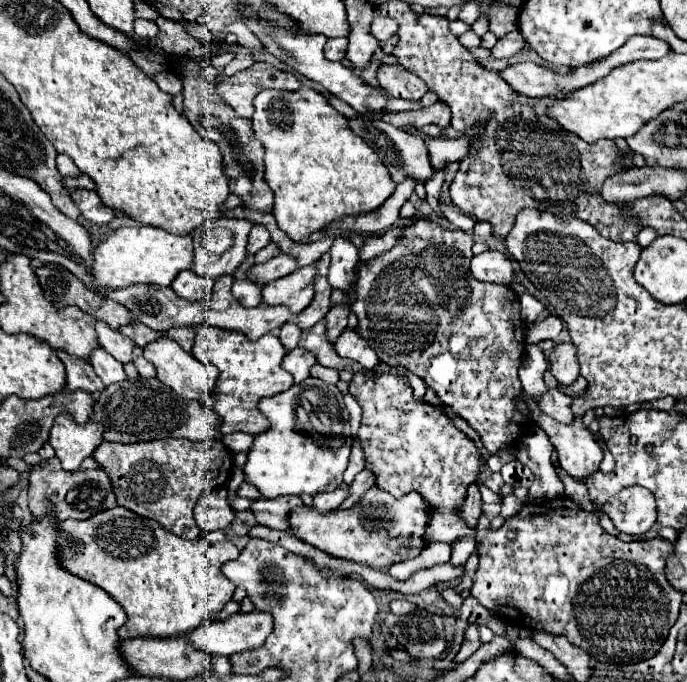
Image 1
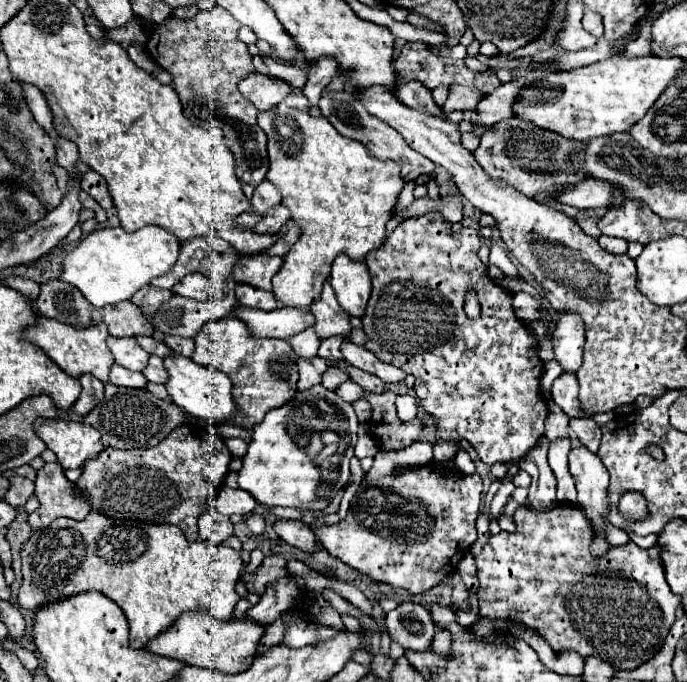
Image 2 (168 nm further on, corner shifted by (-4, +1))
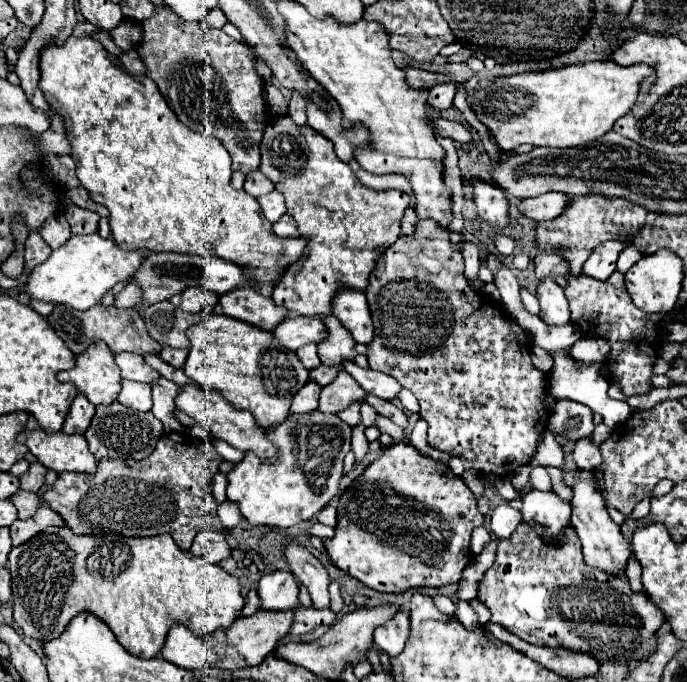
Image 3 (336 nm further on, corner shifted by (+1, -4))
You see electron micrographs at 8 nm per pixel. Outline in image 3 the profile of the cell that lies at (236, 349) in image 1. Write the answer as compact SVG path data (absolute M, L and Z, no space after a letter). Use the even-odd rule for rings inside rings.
M209 312L199 324L189 326L185 334L191 340L191 350L183 372L209 392L221 390L221 396L231 406L253 412L263 428L281 424L287 418L293 396L309 380L309 370L293 350L279 344L271 332L231 316Z

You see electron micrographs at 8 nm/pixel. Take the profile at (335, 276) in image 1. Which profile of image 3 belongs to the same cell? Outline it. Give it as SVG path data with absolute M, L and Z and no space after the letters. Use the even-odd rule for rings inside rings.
M339 292L339 296L335 296L333 316L351 332L359 344L369 344L373 340L373 320L365 294Z

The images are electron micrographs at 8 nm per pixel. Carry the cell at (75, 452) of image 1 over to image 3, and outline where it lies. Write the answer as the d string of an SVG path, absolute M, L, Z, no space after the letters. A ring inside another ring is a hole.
M23 430L17 434L17 442L23 442L29 452L53 472L83 472L93 474L97 460L87 448L87 440L81 434L67 436L63 432L47 434L43 430Z

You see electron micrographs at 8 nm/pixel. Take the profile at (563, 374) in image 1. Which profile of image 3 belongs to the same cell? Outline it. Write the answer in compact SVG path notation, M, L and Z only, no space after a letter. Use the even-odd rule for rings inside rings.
M539 280L535 292L541 304L541 320L551 326L561 326L569 322L569 304L563 294L563 288L557 286L553 280Z

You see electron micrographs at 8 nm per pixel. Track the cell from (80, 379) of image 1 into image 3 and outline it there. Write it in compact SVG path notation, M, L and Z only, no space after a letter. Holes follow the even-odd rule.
M77 396L71 404L71 410L65 418L61 432L65 432L65 434L85 434L93 414L95 414L95 406L85 396Z

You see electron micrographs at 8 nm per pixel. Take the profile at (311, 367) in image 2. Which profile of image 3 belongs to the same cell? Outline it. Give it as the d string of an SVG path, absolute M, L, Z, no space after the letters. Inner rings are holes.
M309 380L299 392L297 396L293 398L293 404L291 404L291 414L309 414L309 412L315 412L317 410L317 402L319 402L319 394L321 394L321 388L319 384L315 384L313 380Z

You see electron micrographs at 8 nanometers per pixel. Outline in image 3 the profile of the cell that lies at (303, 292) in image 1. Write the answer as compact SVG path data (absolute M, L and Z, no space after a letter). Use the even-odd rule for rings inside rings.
M281 116L277 120L271 120L265 128L263 140L261 140L261 166L259 170L271 178L275 184L275 190L285 196L287 202L287 214L297 220L299 234L309 240L307 252L303 258L297 260L297 264L291 264L279 284L273 288L273 300L279 306L285 306L289 312L299 316L327 316L331 312L331 300L341 288L351 288L365 292L369 284L369 276L375 270L375 262L381 258L381 254L397 242L401 236L401 220L405 210L411 206L411 196L407 196L401 190L371 190L365 188L355 172L349 168L349 164L341 162L335 156L331 140L325 136L319 136L309 126L297 126L289 116ZM287 156L289 158L287 162ZM281 158L283 170L277 168L277 160Z

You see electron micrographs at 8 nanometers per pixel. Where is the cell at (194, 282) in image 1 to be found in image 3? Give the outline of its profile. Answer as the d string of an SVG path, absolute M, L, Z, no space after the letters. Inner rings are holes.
M191 286L187 290L183 290L181 294L175 294L171 298L171 302L191 314L197 312L211 312L215 308L215 304L219 302L219 294L207 290L207 288L199 288L199 286Z

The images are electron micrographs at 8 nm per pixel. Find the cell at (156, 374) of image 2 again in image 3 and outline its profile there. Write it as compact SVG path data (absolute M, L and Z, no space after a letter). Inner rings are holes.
M159 378L153 388L153 414L157 420L161 420L165 432L175 432L179 428L179 422L175 420L175 396L179 394L179 386L171 380Z

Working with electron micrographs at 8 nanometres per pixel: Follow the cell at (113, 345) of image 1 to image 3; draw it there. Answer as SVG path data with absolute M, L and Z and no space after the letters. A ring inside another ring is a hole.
M115 354L115 364L121 368L121 376L125 380L133 380L133 382L143 382L143 384L155 384L159 380L159 372L155 372L151 366L145 364L143 356L135 356L135 354Z

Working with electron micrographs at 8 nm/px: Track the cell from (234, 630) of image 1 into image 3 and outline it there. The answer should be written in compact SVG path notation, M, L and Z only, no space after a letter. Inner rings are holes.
M277 570L261 576L259 588L263 610L289 610L299 604L299 586L291 572Z

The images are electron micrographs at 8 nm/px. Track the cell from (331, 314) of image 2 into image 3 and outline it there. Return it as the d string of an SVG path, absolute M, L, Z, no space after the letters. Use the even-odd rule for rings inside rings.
M325 316L323 322L327 324L329 338L323 344L317 344L321 362L325 366L335 366L337 368L345 360L355 360L355 356L357 356L355 340L347 332L347 328L343 328L343 324L339 324L339 320L335 320L335 316Z

